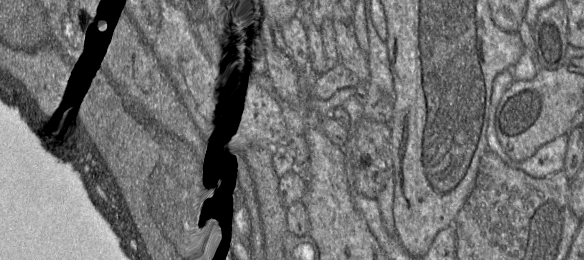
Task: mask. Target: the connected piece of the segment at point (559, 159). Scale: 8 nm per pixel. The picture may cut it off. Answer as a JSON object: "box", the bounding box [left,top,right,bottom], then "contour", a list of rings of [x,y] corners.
{"box":[511,134,568,178],"contour":[[[568,134],[557,137],[551,142],[541,146],[538,151],[523,162],[511,161],[513,169],[521,170],[533,178],[546,178],[564,170],[565,156],[568,144]]]}

